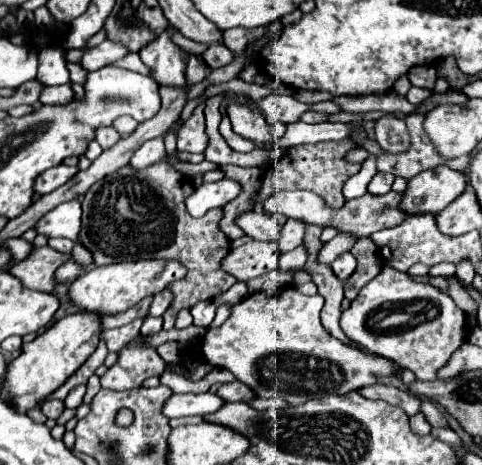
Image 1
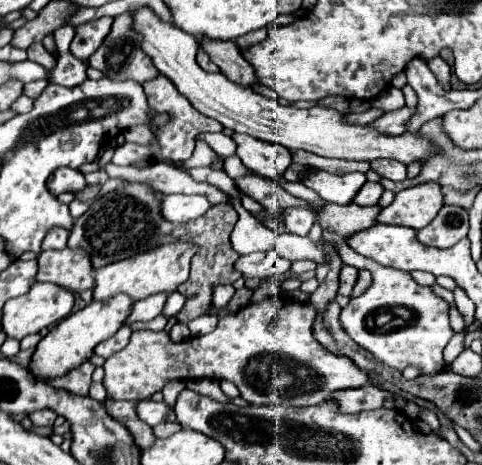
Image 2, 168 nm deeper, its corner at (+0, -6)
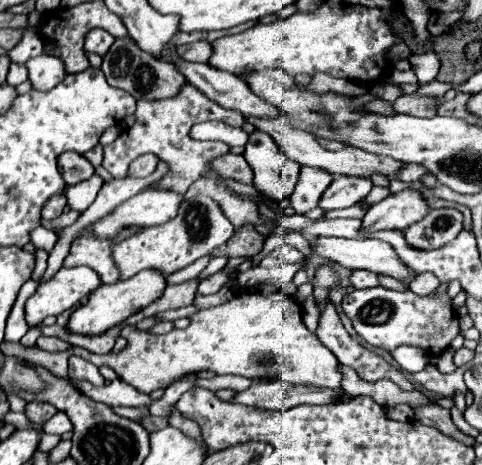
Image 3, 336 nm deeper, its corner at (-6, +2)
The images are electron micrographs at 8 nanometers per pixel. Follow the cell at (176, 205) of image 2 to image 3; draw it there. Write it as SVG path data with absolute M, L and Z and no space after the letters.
M144 190L94 224L96 238L114 238L126 226L156 226L178 214L184 196L172 190Z

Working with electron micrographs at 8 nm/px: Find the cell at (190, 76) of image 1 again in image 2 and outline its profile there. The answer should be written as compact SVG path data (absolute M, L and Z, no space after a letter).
M148 6L134 10L132 28L134 28L134 32L138 32L142 36L140 46L142 46L144 54L152 58L154 66L168 80L172 80L172 84L178 88L178 92L184 94L198 112L218 120L224 128L250 134L264 142L280 144L280 146L288 148L290 152L306 150L306 152L326 156L326 158L364 160L364 162L372 162L376 158L392 158L402 164L412 164L412 162L424 164L430 156L442 154L442 150L436 144L432 144L418 132L404 132L400 136L390 136L390 134L378 132L372 126L348 124L344 120L342 112L326 108L326 106L314 106L310 110L282 106L276 100L270 100L262 94L256 94L250 88L242 88L242 86L230 82L220 72L218 74L204 72L194 60L194 56L196 56L194 44L198 44L196 38L178 30L170 22L162 22Z

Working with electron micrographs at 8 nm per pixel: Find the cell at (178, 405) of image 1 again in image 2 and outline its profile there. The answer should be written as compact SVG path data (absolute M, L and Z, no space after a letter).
M142 400L136 404L136 408L138 408L138 418L148 426L164 422L164 416L168 412L168 406L164 402L154 402L154 400Z

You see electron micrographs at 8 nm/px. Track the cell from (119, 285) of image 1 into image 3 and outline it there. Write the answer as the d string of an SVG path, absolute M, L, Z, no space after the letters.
M208 198L184 200L174 220L152 228L142 228L142 232L138 232L136 236L130 236L128 240L114 244L112 258L120 272L120 280L132 278L140 270L158 270L160 274L168 276L186 268L194 260L208 256L214 248L224 244L232 236L232 232L234 226L228 224L228 218L224 218L220 208L216 208L212 200Z

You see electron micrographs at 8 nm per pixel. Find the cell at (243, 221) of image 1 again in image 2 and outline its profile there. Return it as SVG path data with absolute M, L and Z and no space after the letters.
M280 234L274 250L290 262L294 262L294 260L312 260L316 264L328 262L328 254L324 252L322 242L312 242L308 236Z

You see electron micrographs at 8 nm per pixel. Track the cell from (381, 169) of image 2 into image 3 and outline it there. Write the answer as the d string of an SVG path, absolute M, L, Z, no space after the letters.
M406 164L404 168L398 170L398 180L404 180L404 182L414 182L414 180L420 180L428 170L420 164Z

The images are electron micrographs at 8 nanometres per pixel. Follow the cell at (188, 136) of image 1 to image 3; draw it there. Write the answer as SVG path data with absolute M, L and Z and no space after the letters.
M184 84L176 96L166 98L166 100L138 100L136 124L132 128L128 128L126 132L122 132L114 144L104 146L102 166L114 178L126 178L126 170L128 170L130 162L136 160L138 156L146 154L146 152L152 152L160 160L170 164L170 172L166 176L162 176L160 188L184 194L190 188L190 184L196 182L198 176L208 170L212 160L216 160L224 154L230 154L228 144L218 141L198 141L190 138L190 128L198 122L204 122L204 120L222 120L230 126L242 126L244 124L244 116L240 116L238 112L216 106L216 102L208 100L204 94L200 94L190 84Z

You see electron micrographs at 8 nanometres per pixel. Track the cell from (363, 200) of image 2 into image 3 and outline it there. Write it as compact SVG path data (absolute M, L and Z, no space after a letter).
M336 176L332 184L326 188L326 192L320 198L320 208L334 210L334 208L348 208L358 204L368 192L372 190L370 178L358 178L358 176Z

